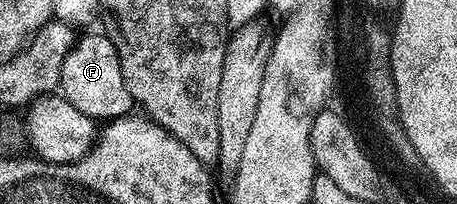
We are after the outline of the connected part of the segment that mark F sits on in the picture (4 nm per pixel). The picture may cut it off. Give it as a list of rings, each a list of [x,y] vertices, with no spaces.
[[[103,32],[88,33],[79,38],[62,63],[59,92],[82,115],[104,123],[109,119],[127,117],[133,112],[134,102],[126,91],[126,79],[122,79],[122,63],[114,43]]]

